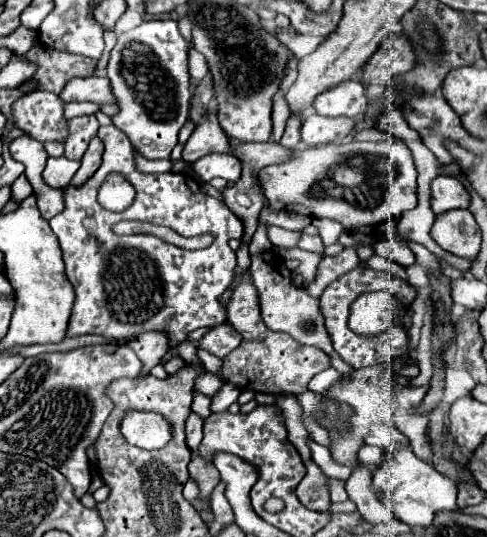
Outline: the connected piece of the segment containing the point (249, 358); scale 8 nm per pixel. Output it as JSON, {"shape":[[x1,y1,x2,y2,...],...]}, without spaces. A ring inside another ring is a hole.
{"shape":[[245,273,241,285,235,289,231,303,227,307,227,320,243,337,241,345,223,359,221,377,225,381,233,381,239,389,251,389,271,395,299,395,307,389,309,379,329,367,329,357,321,353,317,347,307,347,297,343,287,333,277,333,267,329,261,319,259,303,255,295,255,287,251,285,249,273]]}

